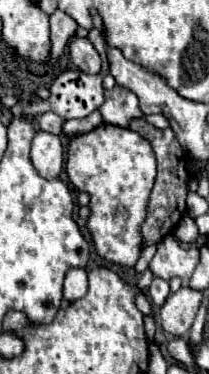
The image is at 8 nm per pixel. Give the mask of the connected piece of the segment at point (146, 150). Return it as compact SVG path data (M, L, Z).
M101 124L99 128L73 136L69 142L67 174L77 190L89 192L91 216L87 228L99 256L123 266L135 266L141 256L141 222L149 190L155 180L155 154L149 142L129 128Z

